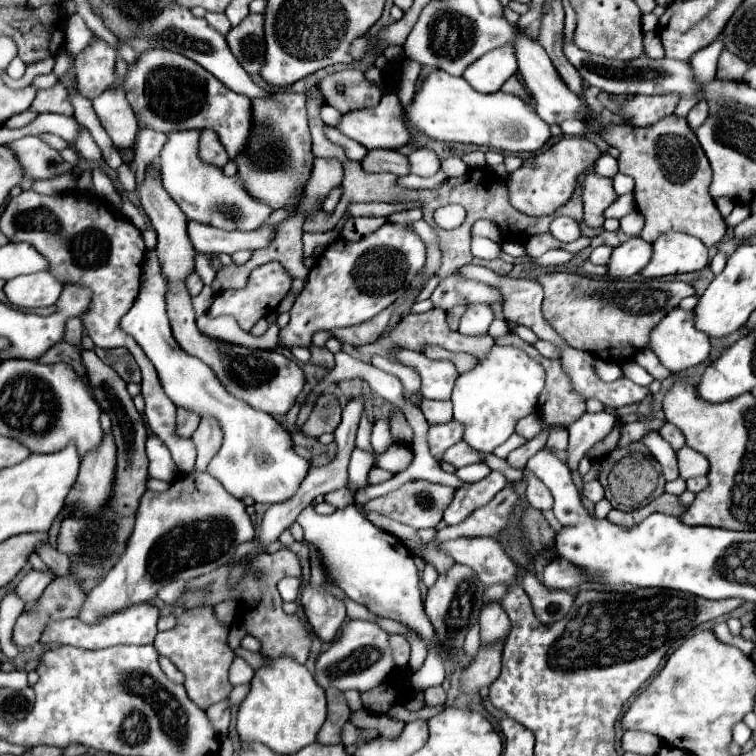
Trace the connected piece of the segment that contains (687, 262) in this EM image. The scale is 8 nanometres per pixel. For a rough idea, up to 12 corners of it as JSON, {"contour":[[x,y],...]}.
{"contour":[[664,233],[644,277],[700,271],[708,249],[686,233]]}

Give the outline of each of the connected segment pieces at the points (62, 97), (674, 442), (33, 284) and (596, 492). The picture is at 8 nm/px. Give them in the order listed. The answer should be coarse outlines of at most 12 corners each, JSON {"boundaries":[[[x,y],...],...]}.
{"boundaries":[[[62,83],[38,91],[30,105],[40,113],[74,115]],[[666,423],[658,431],[674,451],[686,445],[684,435]],[[50,271],[6,281],[4,293],[20,309],[50,307],[62,283]],[[600,481],[584,483],[582,495],[592,503],[604,499]]]}

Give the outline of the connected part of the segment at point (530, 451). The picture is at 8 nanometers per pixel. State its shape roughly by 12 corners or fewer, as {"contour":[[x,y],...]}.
{"contour":[[554,425],[532,441],[508,455],[508,463],[516,469],[524,469],[526,461],[538,453],[552,429],[564,429]]}

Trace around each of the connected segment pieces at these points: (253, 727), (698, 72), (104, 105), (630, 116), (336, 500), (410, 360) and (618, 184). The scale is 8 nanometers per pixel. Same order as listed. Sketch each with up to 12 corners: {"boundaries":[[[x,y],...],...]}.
{"boundaries":[[[292,657],[254,673],[242,745],[290,755],[316,743],[326,695]],[[724,33],[690,57],[698,85],[716,77]],[[118,57],[118,89],[92,99],[92,107],[114,145],[132,147],[138,133],[122,81]],[[636,95],[624,101],[624,117],[648,127],[672,115],[676,95]],[[338,489],[326,495],[334,507],[354,503],[348,489]],[[398,347],[388,357],[418,371],[422,397],[450,399],[458,371]],[[628,175],[614,177],[614,189],[618,195],[630,193],[634,181]]]}

